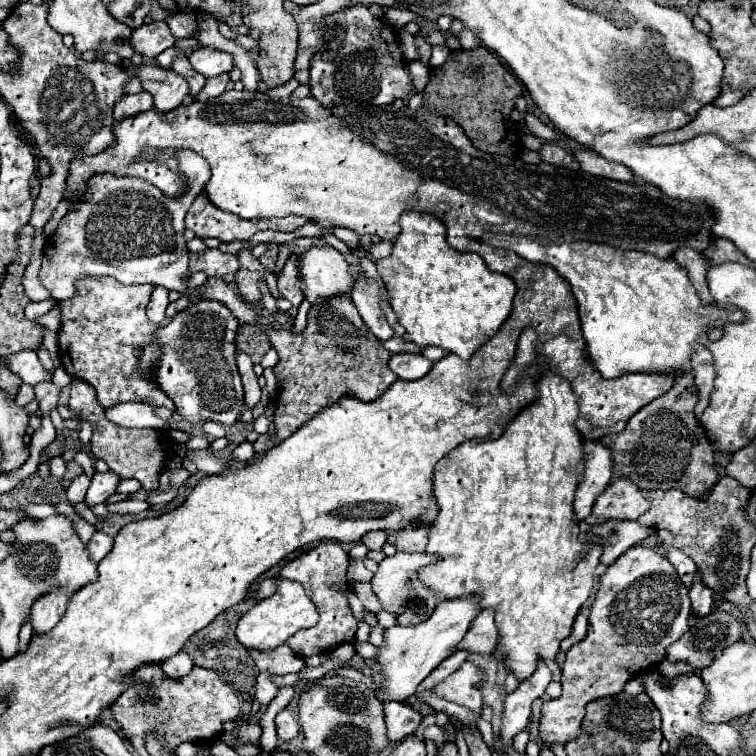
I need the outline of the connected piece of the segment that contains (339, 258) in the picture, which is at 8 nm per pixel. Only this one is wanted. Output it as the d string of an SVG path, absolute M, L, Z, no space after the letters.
M328 243L312 245L308 251L300 253L298 273L304 283L304 295L310 303L352 289L352 277L344 255Z

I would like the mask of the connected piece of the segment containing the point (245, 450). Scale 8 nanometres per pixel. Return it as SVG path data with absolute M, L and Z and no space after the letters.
M244 441L244 443L240 443L240 445L234 449L234 453L232 453L232 457L230 457L230 459L238 459L238 461L250 461L252 457L254 457L254 447L252 447L252 443Z

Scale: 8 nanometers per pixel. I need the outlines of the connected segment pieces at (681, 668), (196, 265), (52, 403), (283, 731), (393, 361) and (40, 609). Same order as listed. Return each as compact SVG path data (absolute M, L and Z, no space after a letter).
M662 661L660 663L660 667L658 667L666 677L676 677L676 675L680 675L680 673L698 673L698 671L694 671L692 667L688 667L688 665L684 665L684 663L670 663L670 661Z
M204 249L202 253L190 253L190 263L192 263L192 273L204 271L206 275L216 275L216 277L224 277L226 273L236 273L240 265L236 255L226 255L220 249Z
M38 383L34 387L34 395L36 395L36 401L38 401L44 415L48 415L54 407L58 407L60 391L56 389L54 383Z
M284 709L284 711L278 713L278 717L276 717L276 731L278 731L280 743L288 743L288 741L292 741L292 739L298 737L300 725L298 725L298 721L296 721L296 717L294 717L292 711Z
M396 353L388 361L388 367L404 381L416 381L416 379L424 377L432 365L434 363L428 361L420 353L416 353L416 355L414 353Z
M52 591L40 597L32 607L32 629L34 635L48 633L64 615L66 603L68 603L66 591Z

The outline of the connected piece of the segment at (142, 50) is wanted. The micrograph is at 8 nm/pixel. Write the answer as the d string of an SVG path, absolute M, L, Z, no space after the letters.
M152 21L132 31L130 45L146 59L156 59L164 49L174 45L174 35L164 21Z

